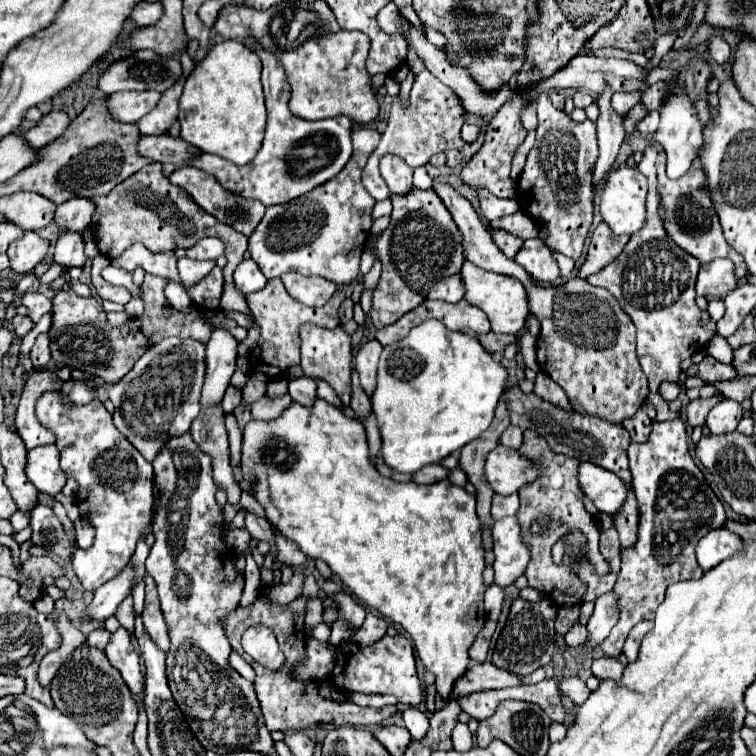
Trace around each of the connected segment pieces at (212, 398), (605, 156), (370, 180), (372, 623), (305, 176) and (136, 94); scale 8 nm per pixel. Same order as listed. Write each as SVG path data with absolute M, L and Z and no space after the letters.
M214 327L206 349L206 381L200 397L202 407L218 403L230 385L230 377L238 359L238 341L226 327Z
M604 91L598 99L598 107L600 107L600 117L596 121L598 125L598 147L600 147L600 155L594 163L594 171L592 171L592 191L596 193L596 189L600 187L602 179L610 173L618 149L624 143L624 127L622 127L622 117L618 113L614 113L614 109L610 107L610 97L612 91Z
M424 69L414 81L414 87L410 93L410 105L402 107L400 99L394 99L392 113L390 113L390 119L386 125L386 133L382 133L380 147L376 147L376 151L370 155L370 159L362 171L362 185L376 201L388 199L388 187L382 187L382 177L378 171L380 157L384 153L394 153L394 155L406 159L406 163L412 167L426 165L428 159L432 155L436 155L438 151L462 149L462 145L464 145L464 141L460 137L462 123L464 123L464 109L462 109L460 99L448 87L438 83L438 79L428 69Z
M368 613L364 625L352 635L352 641L358 643L360 647L372 645L386 633L386 629L388 629L388 623L382 617L376 617L374 613Z
M252 39L246 41L246 47L254 49L262 61L262 85L268 111L262 147L258 149L256 157L244 167L238 167L210 153L196 153L188 165L216 177L218 183L230 193L236 193L244 199L256 199L264 205L280 205L312 191L314 187L326 183L328 179L338 175L338 171L342 171L342 167L348 163L352 155L352 121L346 119L346 115L326 121L304 121L294 117L288 109L286 95L286 89L290 89L290 85L286 83L284 69L278 63L278 59L272 53L262 51L258 45L254 45Z
M118 91L108 95L108 111L122 123L136 123L156 107L158 99L156 91Z

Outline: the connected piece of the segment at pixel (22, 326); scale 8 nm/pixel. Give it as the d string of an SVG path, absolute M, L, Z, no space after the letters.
M16 315L16 317L12 319L12 325L14 325L14 333L16 333L18 337L24 337L24 335L34 327L32 319L30 319L30 317L22 317L22 315Z

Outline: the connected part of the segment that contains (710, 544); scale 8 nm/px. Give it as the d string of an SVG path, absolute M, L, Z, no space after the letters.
M726 527L712 529L708 535L704 535L704 539L696 547L698 565L704 571L708 571L714 565L722 563L724 559L730 559L732 555L736 555L738 551L742 551L742 547L744 547L744 543L742 543L740 535L732 533Z

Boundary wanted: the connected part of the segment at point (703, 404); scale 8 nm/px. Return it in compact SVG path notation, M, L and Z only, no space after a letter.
M716 393L716 395L712 395L712 397L708 397L708 399L698 397L698 399L690 401L690 403L688 403L688 409L686 409L686 419L688 419L688 423L690 423L692 427L704 425L704 419L706 419L708 411L710 411L714 405L718 405L722 399L724 399L724 397Z

